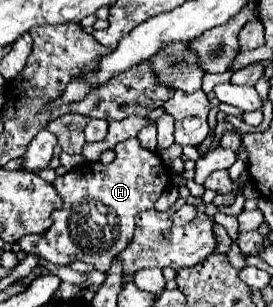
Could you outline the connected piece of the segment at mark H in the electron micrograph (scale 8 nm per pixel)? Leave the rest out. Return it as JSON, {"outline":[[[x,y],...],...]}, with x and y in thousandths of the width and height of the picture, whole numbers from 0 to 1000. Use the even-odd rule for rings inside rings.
{"outline":[[[502,450],[458,456],[421,482],[429,515],[407,534],[370,534],[370,528],[319,528],[231,573],[209,573],[194,586],[201,619],[223,632],[231,645],[231,678],[194,691],[194,736],[165,756],[165,762],[114,762],[114,769],[84,769],[70,782],[70,801],[92,827],[136,827],[194,860],[223,860],[245,866],[275,847],[341,860],[348,879],[363,886],[392,886],[407,853],[465,808],[465,795],[480,788],[480,762],[487,762],[487,717],[509,691],[524,684],[553,684],[568,671],[568,651],[597,632],[597,619],[626,599],[626,554],[590,528],[575,495],[553,495],[538,482],[524,482],[509,469]]]}

